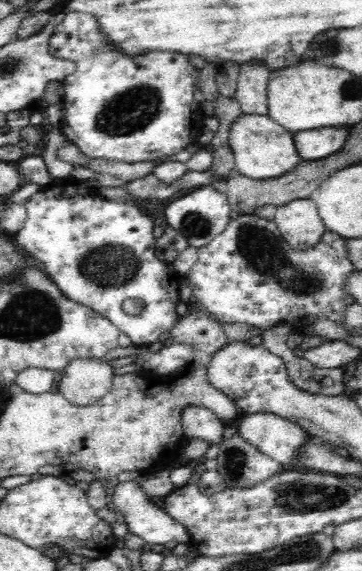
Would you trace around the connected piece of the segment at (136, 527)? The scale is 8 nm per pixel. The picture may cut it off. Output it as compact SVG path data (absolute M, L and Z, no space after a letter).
M119 482L114 489L112 501L116 509L124 515L123 521L128 526L128 531L138 535L147 545L163 545L172 541L177 544L192 543L189 529L175 521L163 509L155 506L139 483Z

